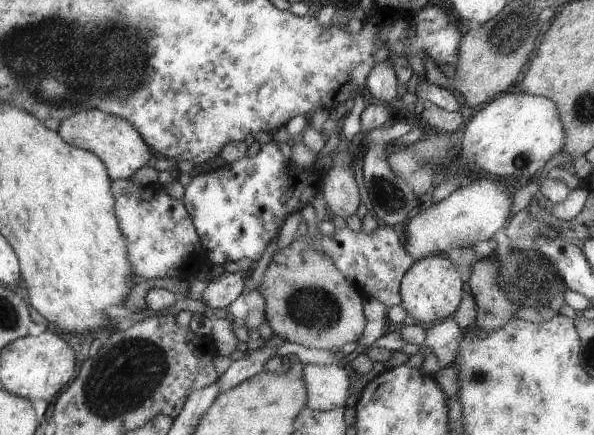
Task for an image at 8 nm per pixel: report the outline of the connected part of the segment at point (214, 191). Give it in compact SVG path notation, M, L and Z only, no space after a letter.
M273 142L261 144L255 156L245 155L217 170L192 174L181 201L212 266L240 258L248 258L254 264L267 242L277 236L287 216L287 204L289 212L304 206L301 180L303 172L295 170L293 163L282 156Z

